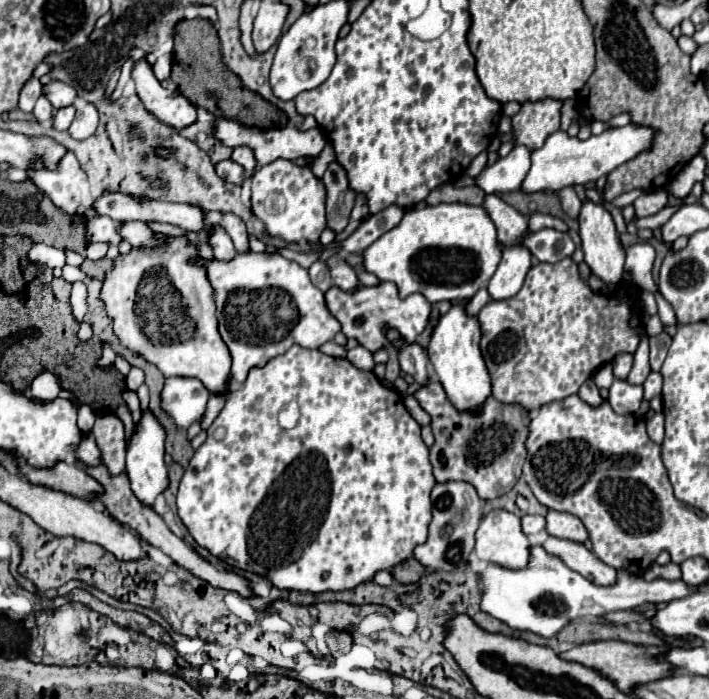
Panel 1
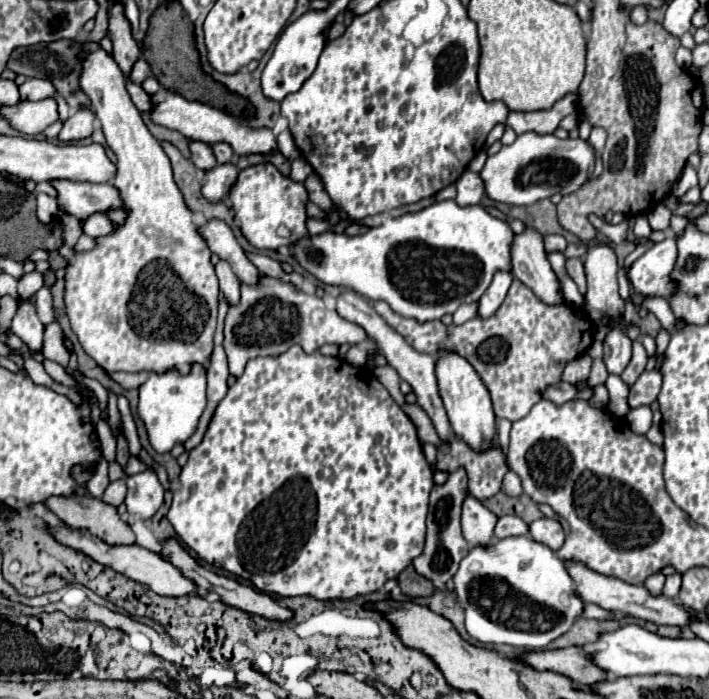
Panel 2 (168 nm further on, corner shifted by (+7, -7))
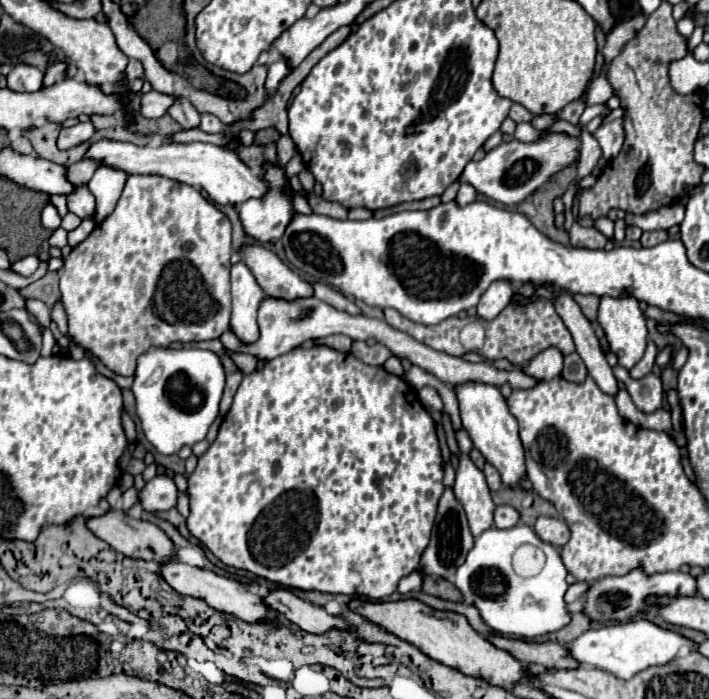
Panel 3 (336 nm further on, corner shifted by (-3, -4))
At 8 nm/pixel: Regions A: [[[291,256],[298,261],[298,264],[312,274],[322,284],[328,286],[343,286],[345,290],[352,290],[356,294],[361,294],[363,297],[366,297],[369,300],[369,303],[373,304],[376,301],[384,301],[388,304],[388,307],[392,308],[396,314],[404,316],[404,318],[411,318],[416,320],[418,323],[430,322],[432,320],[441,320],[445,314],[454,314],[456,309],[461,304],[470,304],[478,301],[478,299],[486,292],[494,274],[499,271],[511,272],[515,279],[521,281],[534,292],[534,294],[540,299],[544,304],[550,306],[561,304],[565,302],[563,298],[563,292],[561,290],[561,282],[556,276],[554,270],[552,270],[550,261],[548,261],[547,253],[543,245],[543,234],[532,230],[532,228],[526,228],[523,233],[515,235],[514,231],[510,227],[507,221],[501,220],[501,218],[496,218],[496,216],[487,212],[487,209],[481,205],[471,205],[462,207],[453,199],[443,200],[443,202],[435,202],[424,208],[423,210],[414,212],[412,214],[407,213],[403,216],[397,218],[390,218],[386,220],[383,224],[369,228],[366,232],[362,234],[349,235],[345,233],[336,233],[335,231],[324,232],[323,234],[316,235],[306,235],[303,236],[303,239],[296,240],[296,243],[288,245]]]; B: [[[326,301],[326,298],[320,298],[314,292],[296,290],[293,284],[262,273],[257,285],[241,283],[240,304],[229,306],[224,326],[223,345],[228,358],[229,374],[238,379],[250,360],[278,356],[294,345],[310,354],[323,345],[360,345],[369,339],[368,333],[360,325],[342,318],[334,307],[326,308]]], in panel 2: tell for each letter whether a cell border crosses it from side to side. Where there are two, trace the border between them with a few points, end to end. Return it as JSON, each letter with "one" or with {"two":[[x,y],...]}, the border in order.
{"A":{"two":[[515,235],[510,251],[511,271]]},"B":"one"}

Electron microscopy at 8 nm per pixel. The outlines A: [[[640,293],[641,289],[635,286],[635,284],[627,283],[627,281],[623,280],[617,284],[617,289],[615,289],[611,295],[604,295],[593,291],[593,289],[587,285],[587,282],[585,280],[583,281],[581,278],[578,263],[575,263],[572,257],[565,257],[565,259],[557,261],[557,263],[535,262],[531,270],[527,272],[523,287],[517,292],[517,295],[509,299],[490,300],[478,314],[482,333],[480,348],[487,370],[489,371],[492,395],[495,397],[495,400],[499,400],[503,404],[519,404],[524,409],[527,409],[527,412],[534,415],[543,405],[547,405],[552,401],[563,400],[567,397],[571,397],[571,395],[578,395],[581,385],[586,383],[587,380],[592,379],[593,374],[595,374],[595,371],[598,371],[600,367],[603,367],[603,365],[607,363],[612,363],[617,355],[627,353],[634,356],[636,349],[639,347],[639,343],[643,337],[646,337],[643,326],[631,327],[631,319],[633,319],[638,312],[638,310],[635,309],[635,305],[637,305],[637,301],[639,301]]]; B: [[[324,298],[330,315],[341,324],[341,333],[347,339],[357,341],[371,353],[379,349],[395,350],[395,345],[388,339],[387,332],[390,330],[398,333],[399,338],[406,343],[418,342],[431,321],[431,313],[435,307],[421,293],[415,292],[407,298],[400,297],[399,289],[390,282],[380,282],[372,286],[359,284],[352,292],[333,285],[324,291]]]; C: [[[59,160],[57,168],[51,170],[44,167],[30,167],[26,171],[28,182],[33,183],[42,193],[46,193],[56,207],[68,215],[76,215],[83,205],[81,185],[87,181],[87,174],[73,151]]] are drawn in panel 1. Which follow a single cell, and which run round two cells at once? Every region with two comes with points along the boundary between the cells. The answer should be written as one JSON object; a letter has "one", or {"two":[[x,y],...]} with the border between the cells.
{"A":"one","B":"one","C":"one"}

